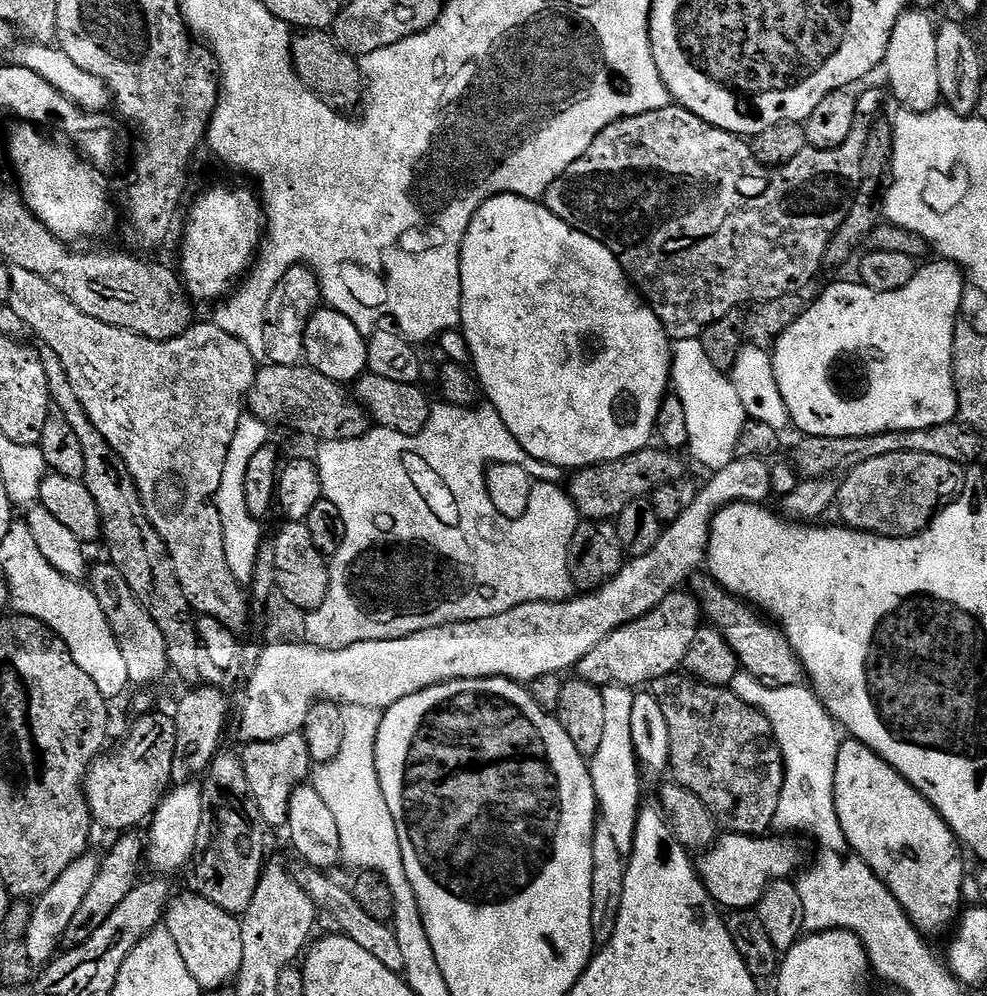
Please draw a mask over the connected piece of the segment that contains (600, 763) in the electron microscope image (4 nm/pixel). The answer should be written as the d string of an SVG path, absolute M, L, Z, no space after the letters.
M608 686L603 689L606 702L606 727L602 734L602 746L598 746L596 755L591 757L590 771L599 811L605 823L614 834L614 842L624 857L629 857L636 842L632 833L632 820L640 821L640 772L642 765L636 755L634 734L630 730L633 689L628 686Z

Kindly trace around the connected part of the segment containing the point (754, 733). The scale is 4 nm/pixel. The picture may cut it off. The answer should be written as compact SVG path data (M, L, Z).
M687 674L653 680L650 691L660 699L662 714L666 714L666 726L670 726L670 772L676 775L673 776L675 783L702 798L728 832L737 832L739 836L764 836L767 828L771 829L776 823L786 775L772 723L759 710L742 702L731 687L710 686Z

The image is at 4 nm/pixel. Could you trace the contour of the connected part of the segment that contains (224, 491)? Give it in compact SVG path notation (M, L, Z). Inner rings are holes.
M246 414L238 422L238 430L234 430L234 442L230 442L230 454L226 454L226 466L222 470L222 486L216 495L216 505L220 511L220 517L224 523L224 541L228 551L230 570L234 578L242 586L251 585L256 569L256 554L261 543L261 521L252 515L252 508L246 502L248 493L248 467L250 458L258 454L258 450L269 447L269 425L258 417Z

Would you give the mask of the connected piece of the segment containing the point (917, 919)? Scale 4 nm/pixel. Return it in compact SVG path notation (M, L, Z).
M851 738L845 739L838 750L834 798L838 822L850 846L892 891L912 923L924 934L951 929L962 915L960 899L964 896L964 860L960 857L962 848L956 835L941 818L938 809L901 772L895 772L877 752L870 750L870 746Z

